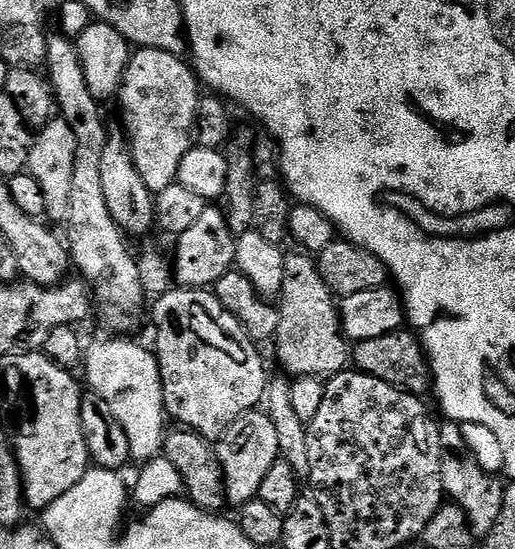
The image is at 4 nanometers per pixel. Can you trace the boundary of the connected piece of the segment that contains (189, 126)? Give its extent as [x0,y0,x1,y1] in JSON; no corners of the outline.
[118,48,202,194]

